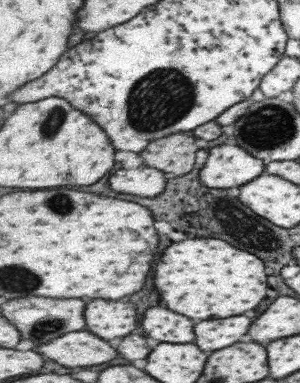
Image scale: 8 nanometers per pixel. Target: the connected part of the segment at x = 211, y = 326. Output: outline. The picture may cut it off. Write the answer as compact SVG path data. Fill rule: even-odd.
M237 315L233 319L211 319L201 321L197 325L197 345L203 351L219 351L231 347L249 333L253 321L245 315Z

